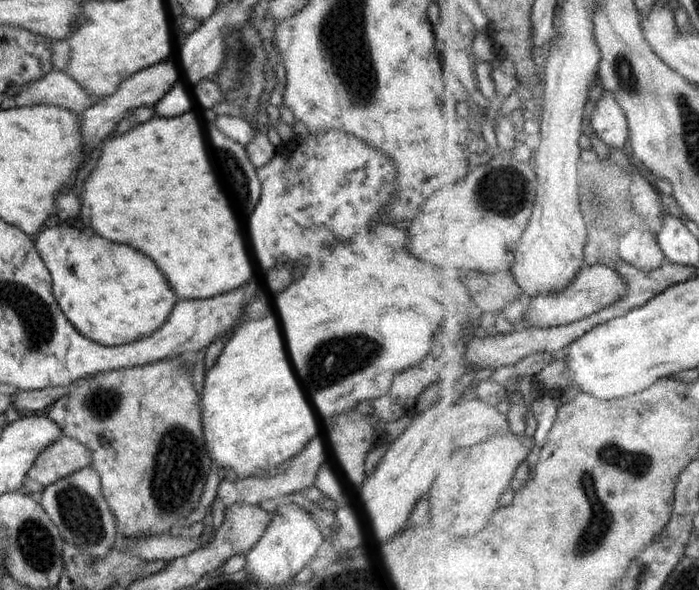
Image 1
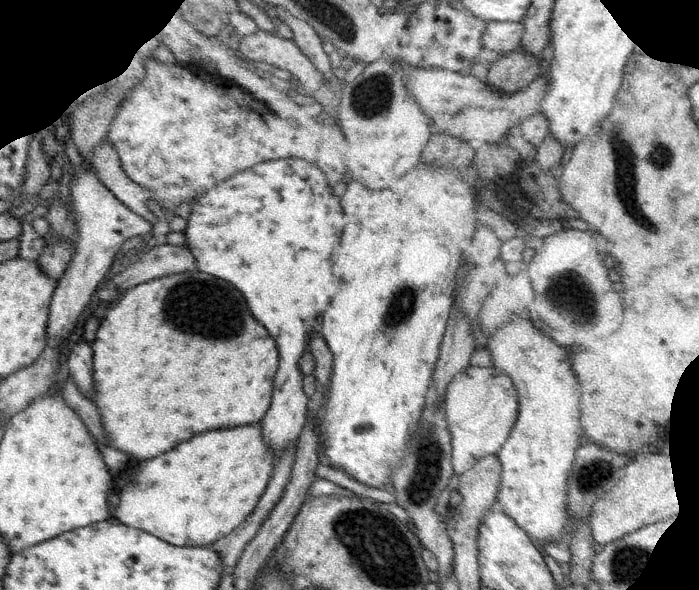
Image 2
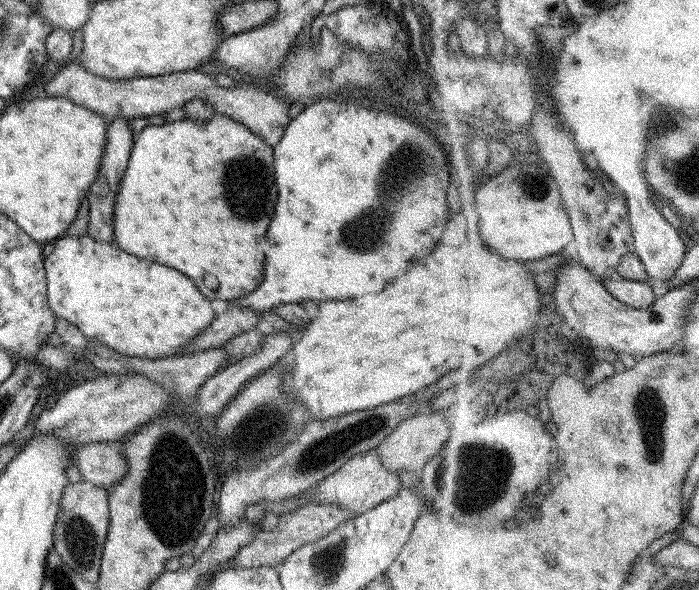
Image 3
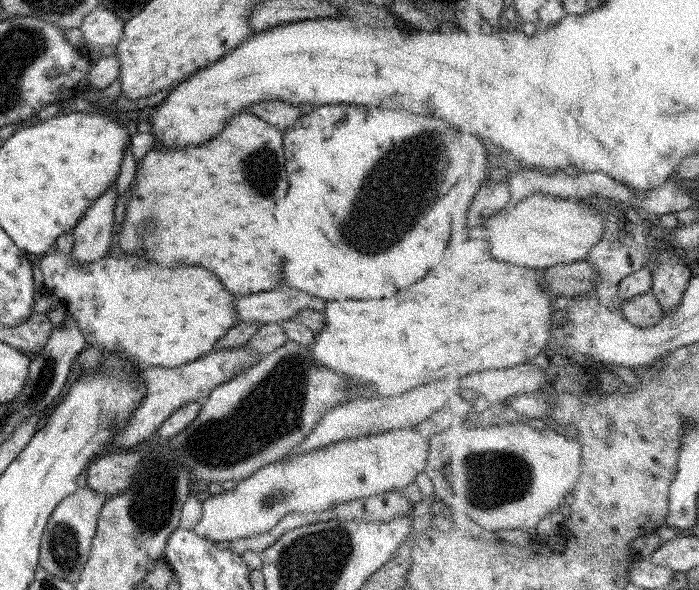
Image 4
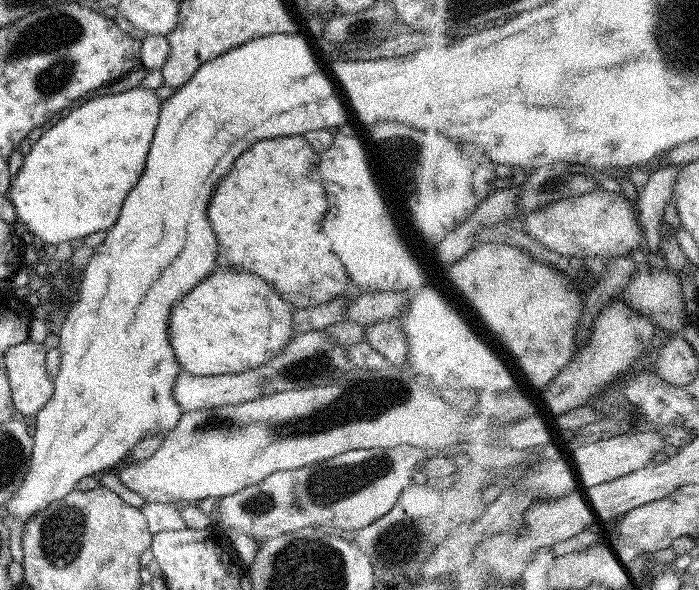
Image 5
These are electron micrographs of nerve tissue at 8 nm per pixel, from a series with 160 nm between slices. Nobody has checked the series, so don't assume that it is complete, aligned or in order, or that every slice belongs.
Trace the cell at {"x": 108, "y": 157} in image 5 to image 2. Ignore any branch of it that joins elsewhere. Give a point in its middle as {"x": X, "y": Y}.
{"x": 48, "y": 475}

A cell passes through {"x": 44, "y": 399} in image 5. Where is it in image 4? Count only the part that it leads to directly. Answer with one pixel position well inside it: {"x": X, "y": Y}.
{"x": 5, "y": 369}

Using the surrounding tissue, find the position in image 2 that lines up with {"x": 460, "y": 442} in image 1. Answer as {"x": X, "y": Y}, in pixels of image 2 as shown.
{"x": 533, "y": 284}

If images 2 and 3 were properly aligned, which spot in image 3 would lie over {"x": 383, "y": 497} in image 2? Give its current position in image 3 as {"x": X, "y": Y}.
{"x": 223, "y": 455}

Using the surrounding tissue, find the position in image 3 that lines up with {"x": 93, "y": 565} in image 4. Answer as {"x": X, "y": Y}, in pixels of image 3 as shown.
{"x": 112, "y": 570}

